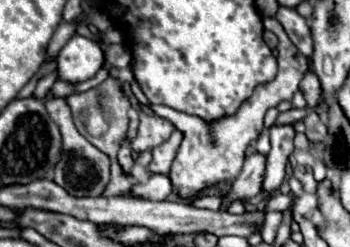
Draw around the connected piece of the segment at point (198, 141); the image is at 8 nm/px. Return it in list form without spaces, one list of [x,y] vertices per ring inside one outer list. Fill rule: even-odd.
[[[264,18],[264,28],[274,32],[278,36],[278,74],[274,80],[266,82],[266,84],[258,84],[254,88],[254,94],[238,108],[236,114],[220,118],[220,120],[204,120],[200,116],[192,116],[186,112],[178,112],[174,108],[168,106],[154,106],[146,100],[146,96],[142,94],[140,86],[136,84],[136,80],[130,82],[130,88],[134,92],[134,96],[138,98],[138,102],[150,106],[160,118],[170,120],[180,132],[184,132],[184,140],[182,146],[172,162],[172,170],[170,170],[170,178],[174,188],[178,190],[178,194],[186,200],[190,200],[192,196],[198,196],[200,190],[208,188],[208,186],[220,186],[226,182],[232,182],[236,178],[236,174],[240,174],[242,164],[244,164],[244,152],[250,146],[250,142],[254,142],[258,138],[258,134],[264,130],[264,114],[270,106],[278,106],[282,100],[292,100],[292,94],[298,90],[298,84],[304,76],[304,72],[308,70],[308,58],[302,56],[296,46],[290,42],[290,38],[286,36],[284,28],[280,26],[280,22],[276,18]]]

